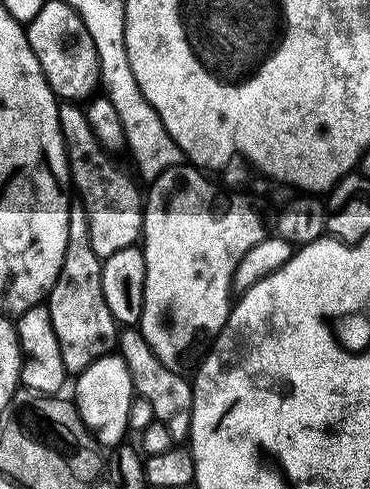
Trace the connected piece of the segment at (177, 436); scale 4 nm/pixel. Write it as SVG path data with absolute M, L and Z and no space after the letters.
M127 325L118 332L117 354L125 361L129 369L131 384L135 387L135 395L145 397L149 405L153 405L155 422L163 423L169 429L172 440L183 441L191 434L191 414L193 413L193 387L186 374L165 366L161 357L149 349L149 341L134 326Z

